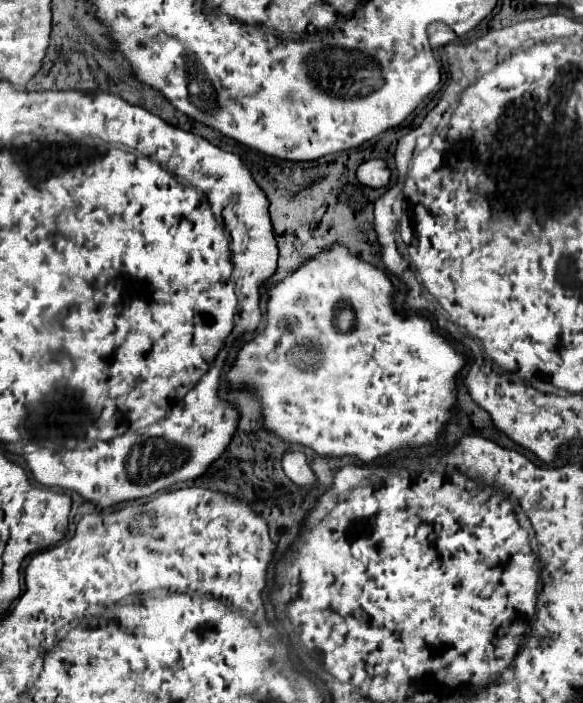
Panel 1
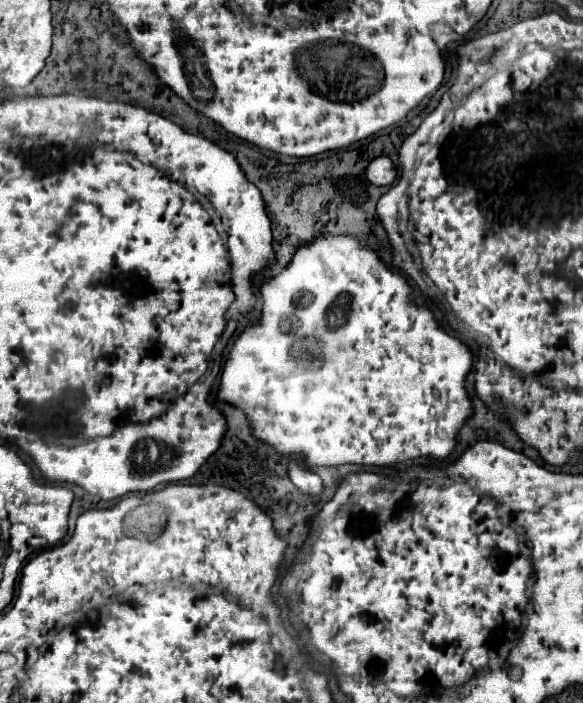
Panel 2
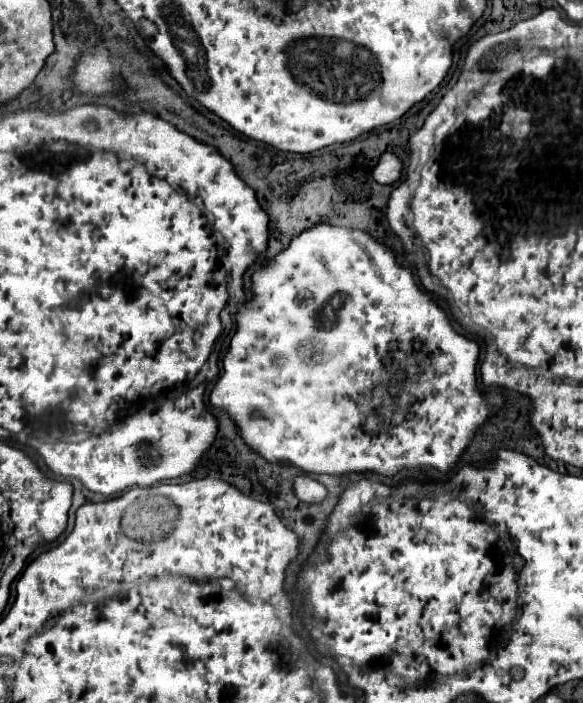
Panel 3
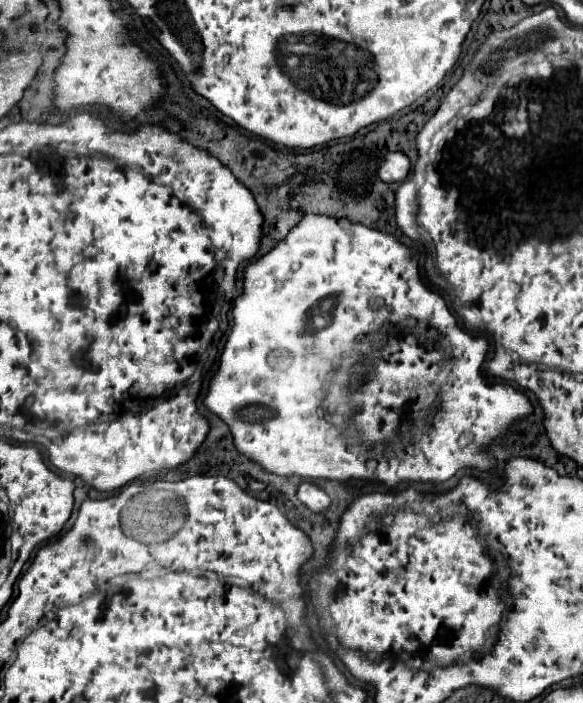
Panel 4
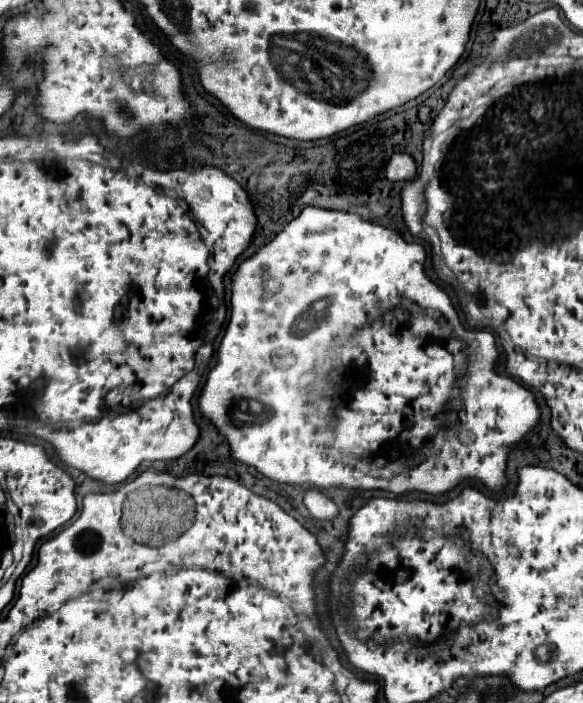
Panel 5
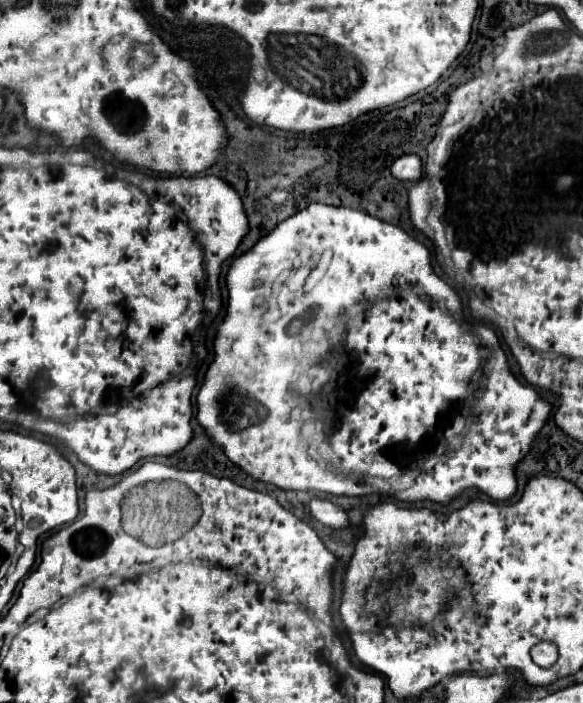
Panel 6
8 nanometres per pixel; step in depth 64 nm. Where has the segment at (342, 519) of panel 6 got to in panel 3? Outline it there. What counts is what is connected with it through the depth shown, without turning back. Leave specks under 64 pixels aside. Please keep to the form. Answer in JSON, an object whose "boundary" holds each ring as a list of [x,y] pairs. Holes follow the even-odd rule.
{"boundary":[[[300,474],[294,478],[294,490],[296,490],[298,498],[304,502],[322,502],[326,496],[324,484],[320,484],[318,480],[314,480],[308,474]]]}

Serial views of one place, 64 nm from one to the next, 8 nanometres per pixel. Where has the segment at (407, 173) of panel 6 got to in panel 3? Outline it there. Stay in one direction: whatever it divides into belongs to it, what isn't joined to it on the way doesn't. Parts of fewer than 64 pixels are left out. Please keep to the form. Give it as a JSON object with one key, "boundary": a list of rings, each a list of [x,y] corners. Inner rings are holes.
{"boundary":[[[384,152],[378,164],[372,168],[372,178],[378,184],[394,184],[400,180],[400,176],[402,176],[402,162],[392,152]]]}

